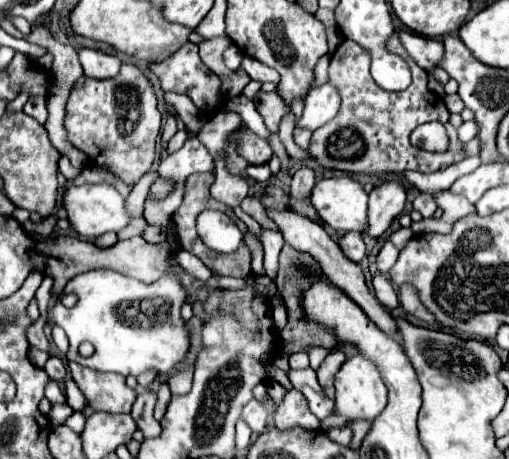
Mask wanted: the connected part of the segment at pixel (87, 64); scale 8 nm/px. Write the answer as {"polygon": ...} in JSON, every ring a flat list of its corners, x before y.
{"polygon":[[84,46,78,50,78,56,84,68,84,74,94,78,112,78,112,74,118,74,122,64,118,56,112,56,94,48,84,48]]}

